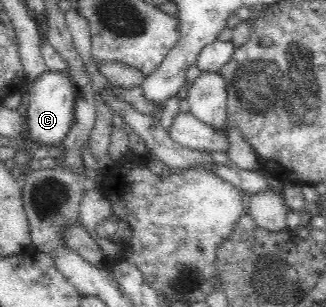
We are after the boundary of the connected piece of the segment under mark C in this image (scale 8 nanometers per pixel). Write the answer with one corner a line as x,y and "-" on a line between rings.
60,70
42,72
32,87
28,88
29,105
27,116
27,137
36,145
60,145
68,135
72,124
72,108
74,108
74,86
70,77

